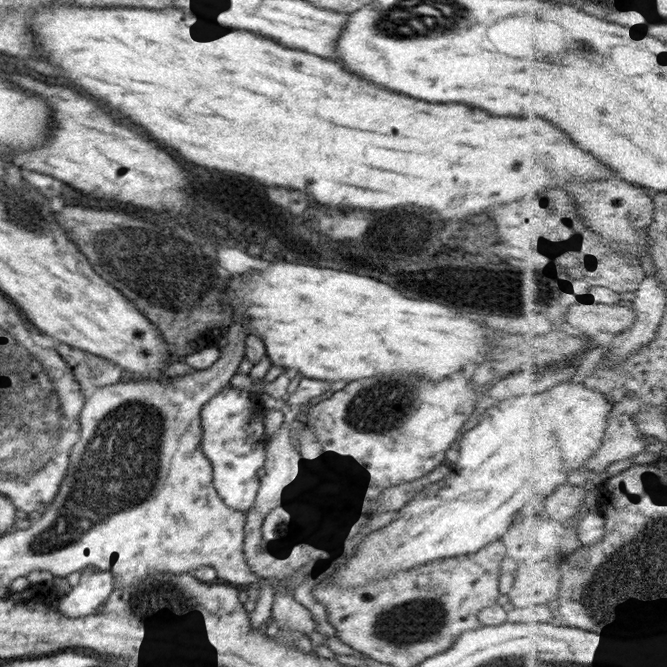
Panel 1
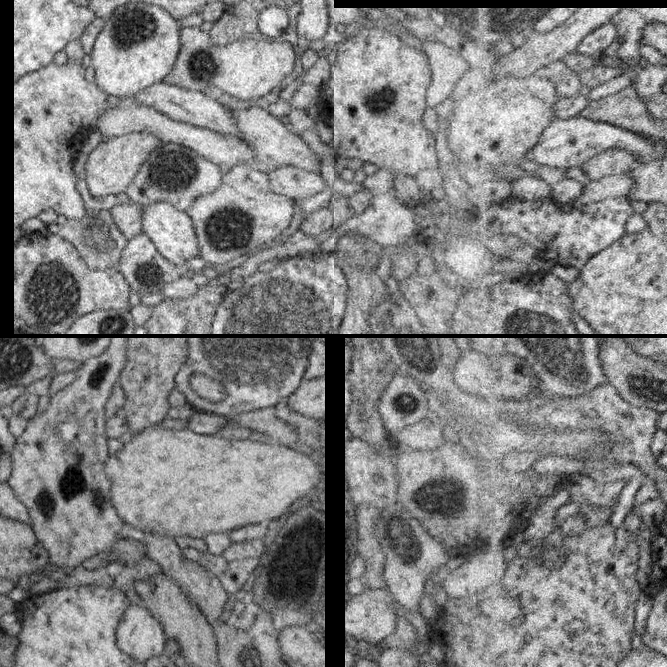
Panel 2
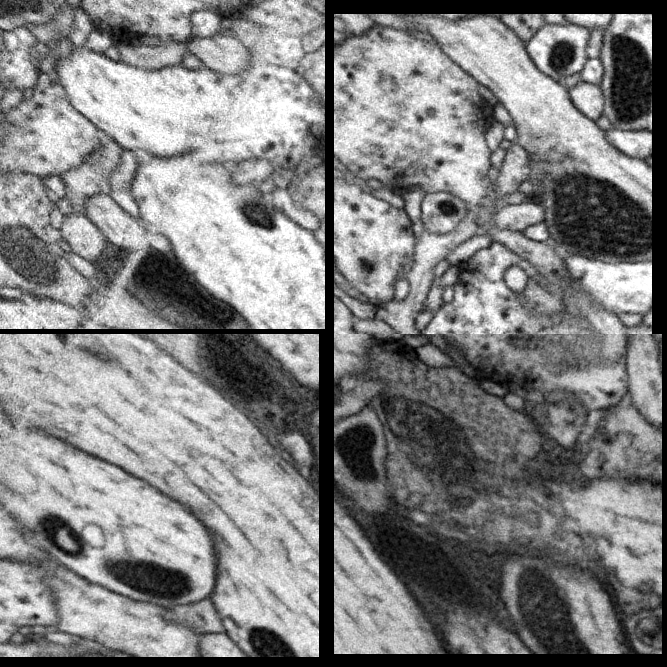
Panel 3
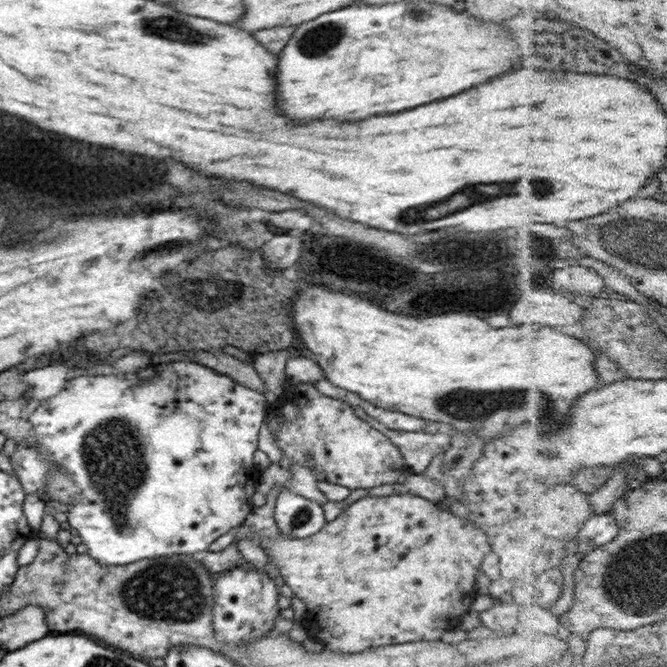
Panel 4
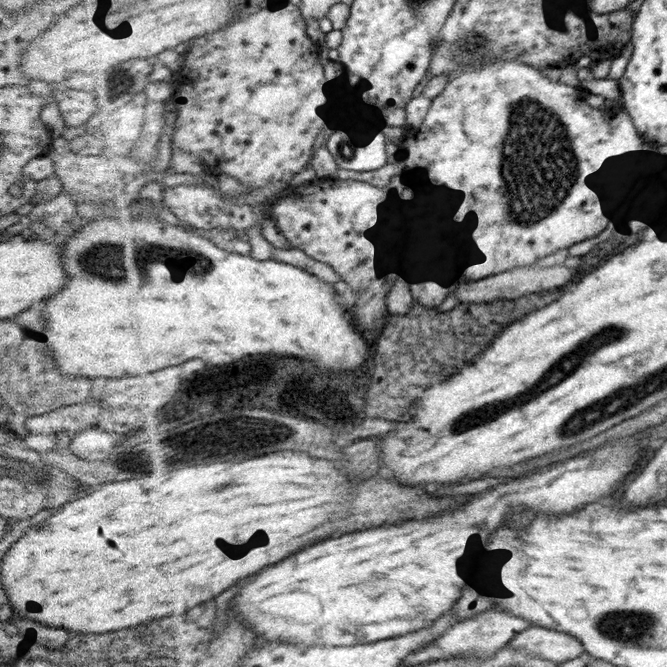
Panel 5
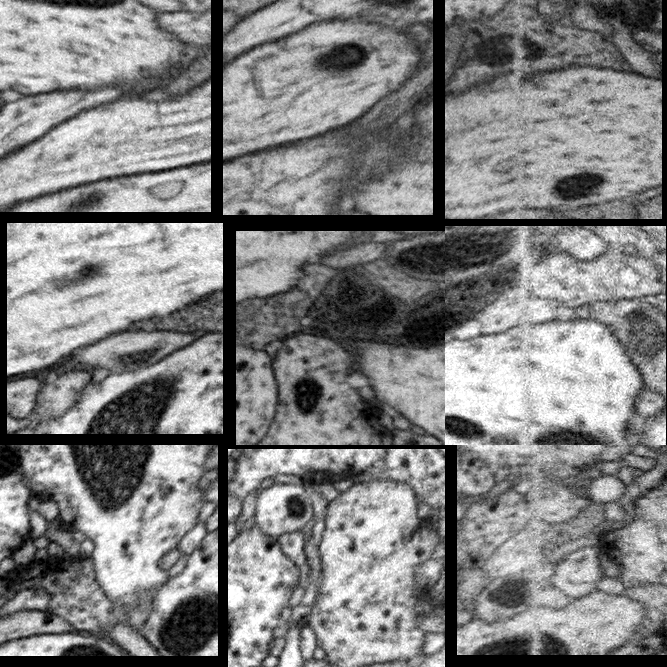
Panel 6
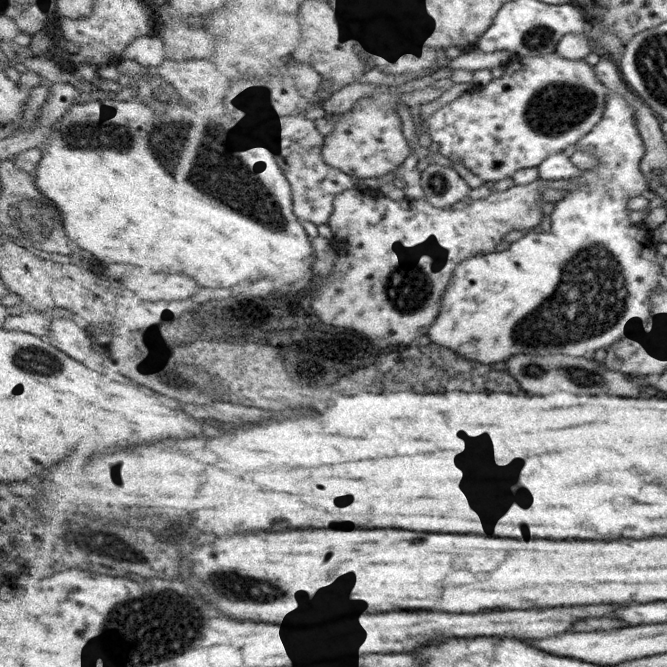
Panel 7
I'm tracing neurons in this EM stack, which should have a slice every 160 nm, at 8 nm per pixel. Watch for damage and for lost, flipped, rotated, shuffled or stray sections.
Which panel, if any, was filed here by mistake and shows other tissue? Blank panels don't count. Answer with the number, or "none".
2

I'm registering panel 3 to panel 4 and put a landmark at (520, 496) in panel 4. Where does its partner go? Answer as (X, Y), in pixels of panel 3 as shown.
(256, 89)

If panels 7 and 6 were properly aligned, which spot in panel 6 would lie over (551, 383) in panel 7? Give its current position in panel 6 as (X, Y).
(125, 346)

